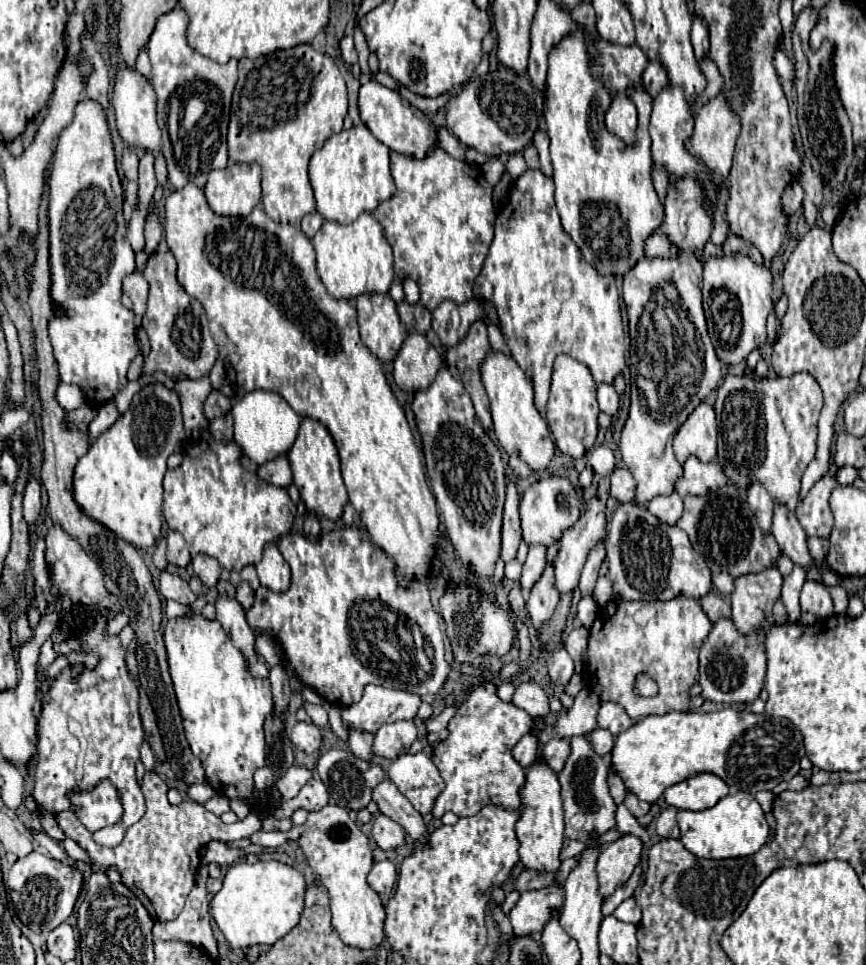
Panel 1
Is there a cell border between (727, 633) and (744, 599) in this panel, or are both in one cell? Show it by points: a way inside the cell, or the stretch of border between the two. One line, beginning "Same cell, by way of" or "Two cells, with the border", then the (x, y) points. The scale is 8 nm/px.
Two cells, with the border (731, 618), (736, 629), (743, 634), (751, 633), (754, 629), (759, 628), (769, 630)

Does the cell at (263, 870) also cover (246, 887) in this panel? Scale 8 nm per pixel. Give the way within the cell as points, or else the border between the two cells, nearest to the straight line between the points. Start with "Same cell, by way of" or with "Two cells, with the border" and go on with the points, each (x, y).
Same cell, by way of (251, 875)

